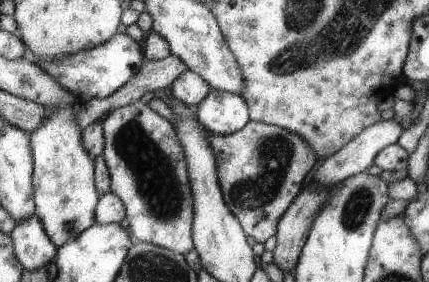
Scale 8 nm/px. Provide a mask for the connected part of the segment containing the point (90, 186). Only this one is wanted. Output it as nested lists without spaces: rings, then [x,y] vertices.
[[[49,107],[48,115],[29,133],[34,214],[57,248],[95,223],[94,207],[99,195],[93,181],[93,159],[84,151],[80,133],[82,130],[71,107]]]

